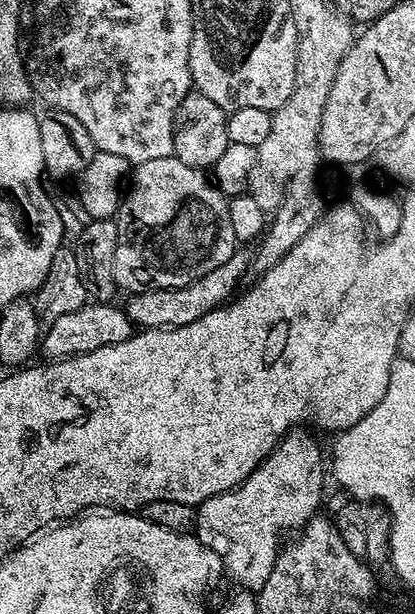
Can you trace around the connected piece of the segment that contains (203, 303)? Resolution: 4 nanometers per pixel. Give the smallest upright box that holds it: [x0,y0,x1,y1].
[125,249,253,328]

